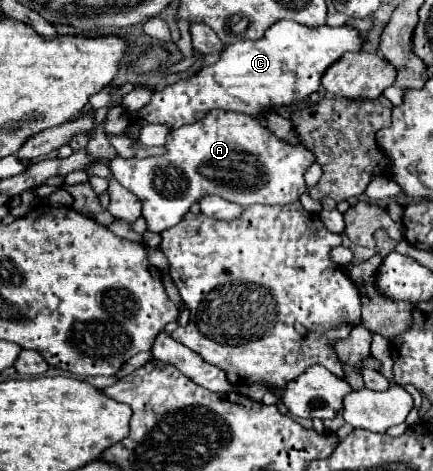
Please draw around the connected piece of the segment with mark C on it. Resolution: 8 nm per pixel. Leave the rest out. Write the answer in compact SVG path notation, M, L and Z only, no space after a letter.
M277 21L277 25L269 27L265 37L257 41L237 41L227 45L219 55L219 61L205 65L199 75L153 93L151 103L129 117L139 125L167 123L173 129L199 121L211 109L231 109L259 117L261 109L275 109L293 101L307 99L319 89L321 77L329 65L337 63L343 53L361 53L363 45L365 39L361 33L349 25L307 27L295 21Z

